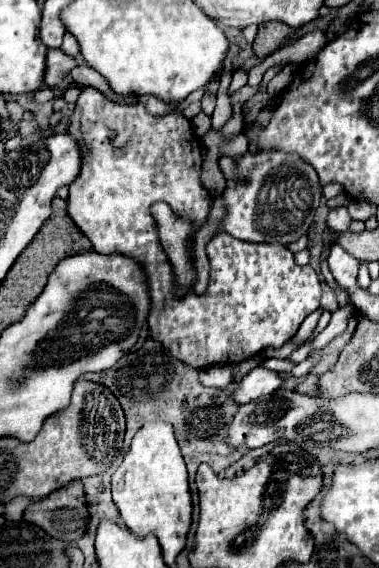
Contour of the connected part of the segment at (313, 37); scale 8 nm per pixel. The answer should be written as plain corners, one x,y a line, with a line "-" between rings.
315,30
315,32
309,32
303,38
295,40
293,44
283,46
281,50
273,52
271,56
263,58
259,64
249,68
249,86
253,86
253,88
259,86
263,72
275,64
287,64
287,62
301,64
305,60
311,60
325,44
327,44
327,34
321,30

